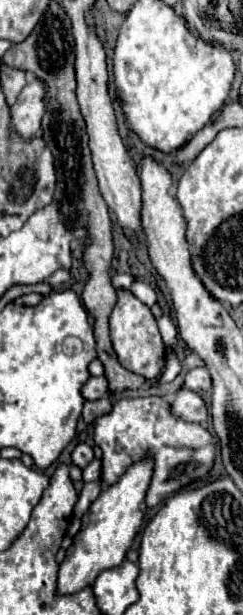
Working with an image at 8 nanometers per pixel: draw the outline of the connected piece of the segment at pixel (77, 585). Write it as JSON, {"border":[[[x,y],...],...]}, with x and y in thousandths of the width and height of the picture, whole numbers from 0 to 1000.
{"border":[[[580,748],[547,754],[481,787],[432,793],[416,807],[374,820],[366,833],[333,842],[333,862],[300,872],[300,885],[284,888],[267,911],[243,920],[235,966],[267,969],[325,963],[358,953],[383,953],[383,946],[424,927],[473,924],[506,914],[588,849],[580,823],[621,784],[621,764],[630,764],[621,748]]]}

